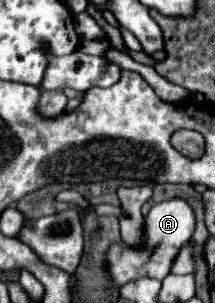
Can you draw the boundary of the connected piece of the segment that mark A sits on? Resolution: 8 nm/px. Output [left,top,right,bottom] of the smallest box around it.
[104,199,194,287]

